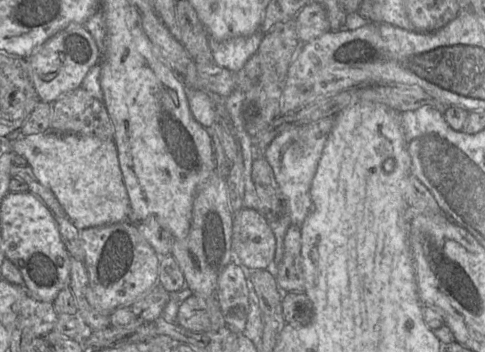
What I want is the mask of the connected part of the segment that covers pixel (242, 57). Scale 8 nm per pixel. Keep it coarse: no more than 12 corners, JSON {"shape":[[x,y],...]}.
{"shape":[[264,33],[219,41],[209,36],[213,62],[242,71]]}

